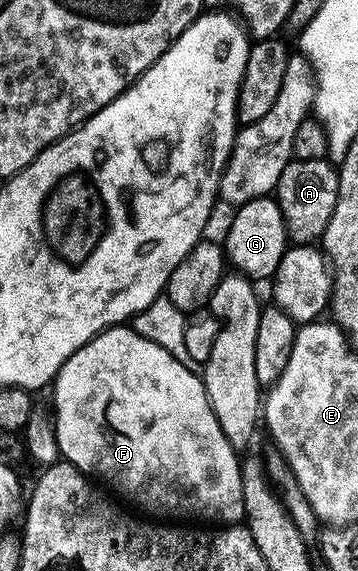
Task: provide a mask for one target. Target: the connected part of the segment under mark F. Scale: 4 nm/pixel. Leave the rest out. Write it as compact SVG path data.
M113 326L110 328L105 328L103 332L98 333L94 339L86 342L74 354L70 354L70 358L66 358L66 362L63 366L61 366L60 372L57 373L54 383L51 385L50 393L52 392L52 404L54 407L56 407L56 414L54 410L54 429L56 433L57 446L59 448L59 455L63 457L63 459L67 461L67 463L73 464L79 472L83 472L89 477L99 478L101 481L109 480L109 482L112 483L113 486L116 487L117 490L120 491L126 499L133 500L133 502L136 503L138 507L145 508L145 510L148 512L157 512L157 514L160 515L157 517L180 518L176 516L201 516L201 518L204 520L212 520L204 522L243 521L245 519L244 495L242 494L242 478L240 477L240 469L242 467L242 464L239 459L236 461L236 456L238 456L237 449L234 449L230 446L230 442L226 438L226 434L222 434L222 426L218 426L218 418L214 418L214 410L212 409L212 407L210 406L210 402L208 401L208 395L206 394L206 390L204 389L203 379L201 379L201 377L197 375L197 373L195 376L195 374L191 371L193 371L193 369L189 367L189 365L178 362L178 358L174 358L166 350L162 350L162 346L158 346L153 342L153 340L147 340L142 336L142 334L138 334L137 332L135 332L135 330L131 328L131 326Z

